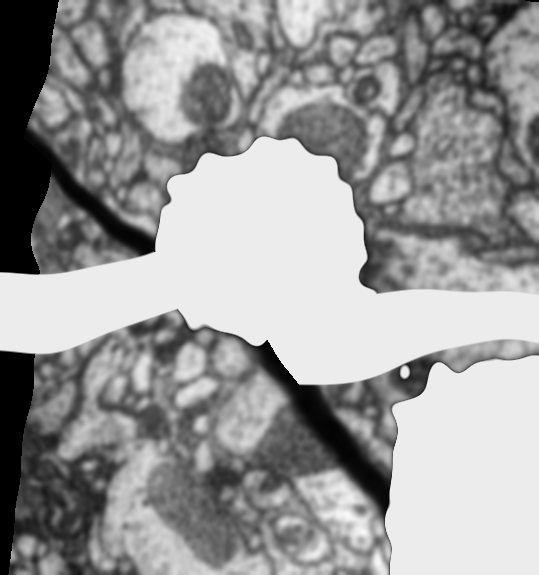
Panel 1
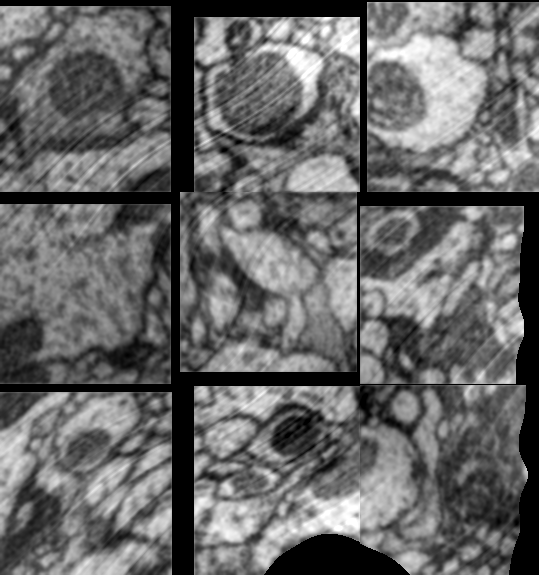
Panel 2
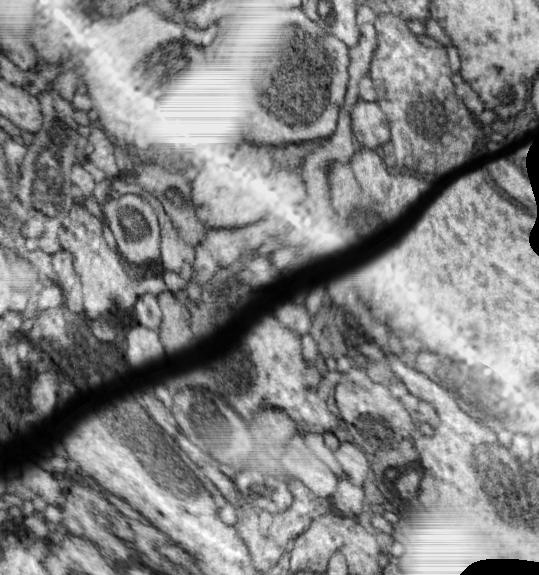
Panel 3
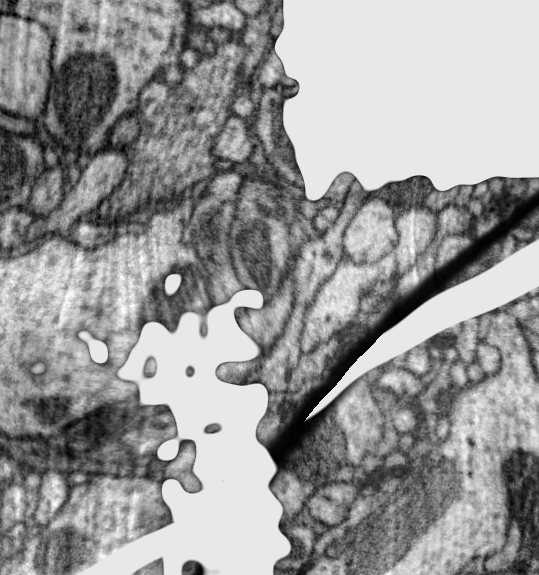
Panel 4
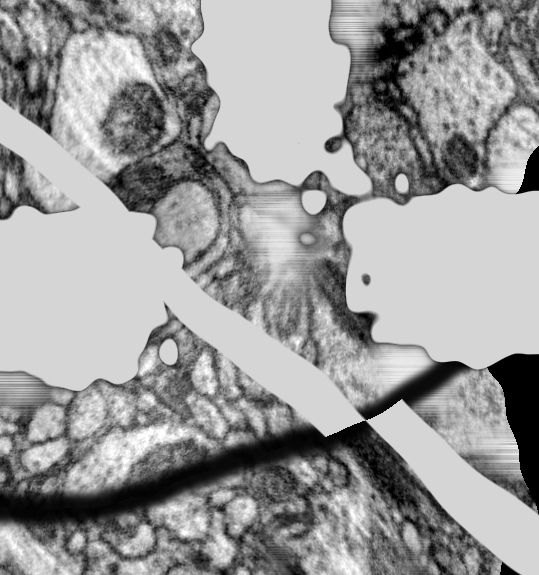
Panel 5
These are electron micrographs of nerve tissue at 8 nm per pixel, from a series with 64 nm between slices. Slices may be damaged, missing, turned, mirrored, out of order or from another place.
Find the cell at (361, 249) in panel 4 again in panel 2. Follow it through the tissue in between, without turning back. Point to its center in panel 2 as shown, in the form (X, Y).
(320, 189)

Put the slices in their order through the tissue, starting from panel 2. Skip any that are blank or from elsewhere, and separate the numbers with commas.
2, 3, 5, 1, 4

